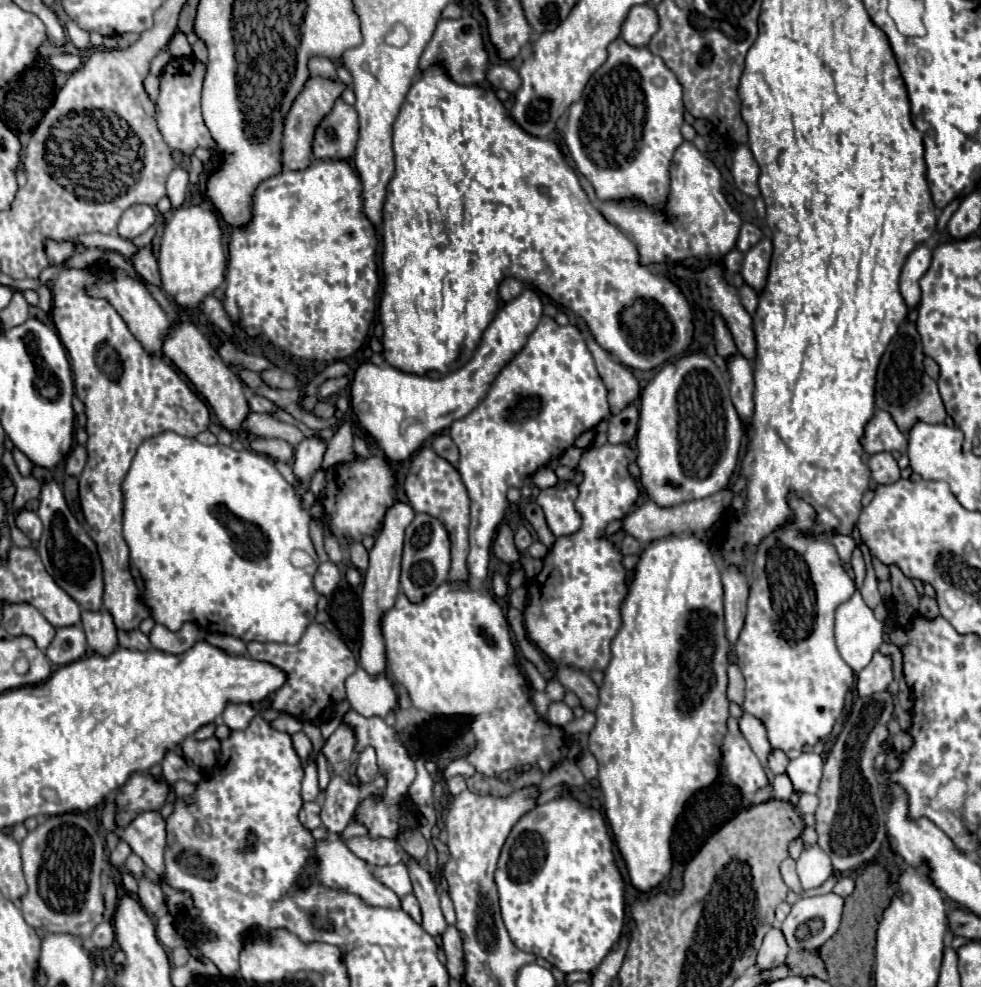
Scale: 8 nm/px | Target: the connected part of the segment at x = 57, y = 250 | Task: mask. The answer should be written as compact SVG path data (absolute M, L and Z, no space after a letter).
M46 239L46 241L44 241L44 251L46 251L46 255L48 255L50 265L66 267L66 261L68 261L70 257L74 257L76 243L74 243L74 241L54 241L54 239Z

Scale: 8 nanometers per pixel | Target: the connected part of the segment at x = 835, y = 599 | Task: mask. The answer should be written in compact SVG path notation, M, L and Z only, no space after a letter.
M792 495L792 499L788 501L792 503L792 523L788 527L782 527L780 531L774 531L772 535L768 535L760 547L754 553L754 565L752 565L752 585L750 585L750 597L748 597L748 613L746 613L746 623L744 629L740 633L740 639L736 643L736 653L738 653L738 667L744 675L746 681L746 689L744 689L744 711L750 713L752 717L756 717L758 721L764 723L766 731L768 731L768 739L772 749L780 749L780 751L790 751L790 749L802 749L804 745L814 747L820 739L824 739L826 735L830 735L840 711L844 709L844 699L848 689L854 683L854 671L852 667L848 667L844 663L844 659L840 657L836 643L834 643L834 611L840 603L844 603L846 599L852 597L852 593L856 591L852 577L840 567L840 559L836 555L836 549L830 545L826 535L812 535L812 507L808 507L808 503L796 499Z

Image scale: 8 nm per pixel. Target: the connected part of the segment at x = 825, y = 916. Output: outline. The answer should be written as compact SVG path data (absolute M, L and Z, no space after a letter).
M836 893L798 899L782 923L792 951L822 947L840 927L844 897Z

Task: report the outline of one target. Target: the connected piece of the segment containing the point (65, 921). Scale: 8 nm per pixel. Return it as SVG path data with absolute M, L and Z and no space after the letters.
M66 813L48 817L34 831L26 835L20 843L22 865L28 883L28 893L22 897L22 913L28 925L42 929L44 933L72 933L82 939L92 935L94 927L104 921L104 895L102 895L102 875L106 867L104 843L98 837L94 825L80 813Z

